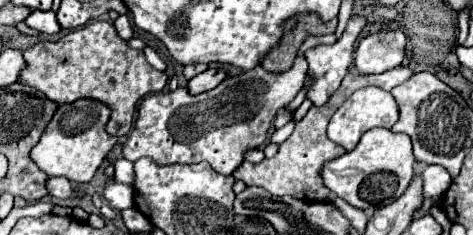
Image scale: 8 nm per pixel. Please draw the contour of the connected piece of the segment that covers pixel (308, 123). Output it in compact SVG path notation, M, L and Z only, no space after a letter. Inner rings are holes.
M396 67L396 69L390 69L390 71L384 71L384 73L378 73L378 75L354 75L354 73L348 73L340 85L340 89L328 99L328 103L324 103L322 107L310 107L308 113L304 115L304 119L300 123L296 123L292 135L278 145L278 153L272 157L272 159L264 159L260 163L248 163L244 161L236 171L234 171L234 177L236 179L242 179L246 185L256 185L256 187L262 187L266 191L270 191L272 195L292 195L292 197L298 197L298 199L306 199L306 201L320 201L320 203L330 203L336 195L332 191L328 191L324 185L322 185L322 177L320 177L320 169L322 165L328 161L328 159L334 159L334 157L340 157L346 149L332 143L328 137L326 137L326 127L328 127L328 121L330 121L330 115L360 87L368 87L368 85L376 85L376 87L382 87L386 91L390 91L392 87L404 83L414 71L406 69L406 67Z

